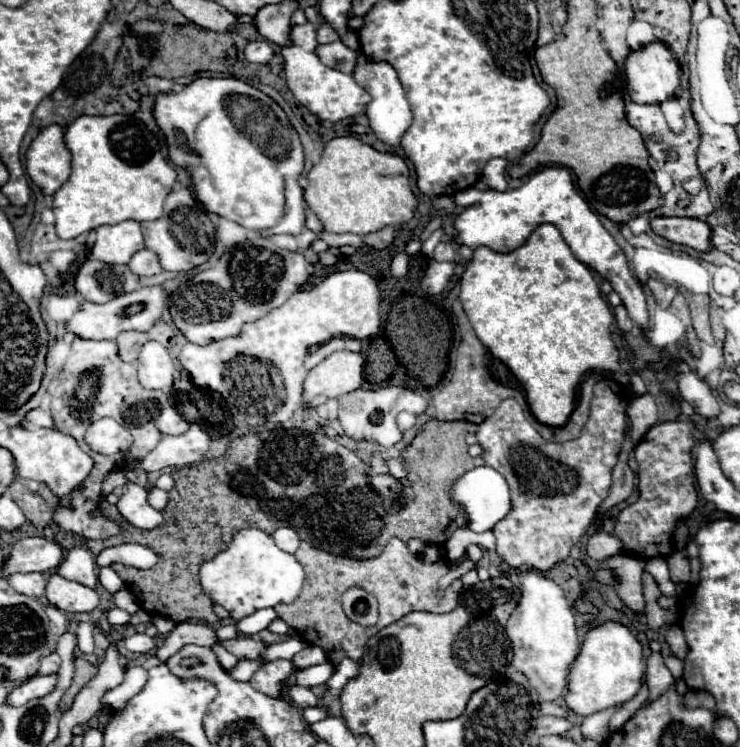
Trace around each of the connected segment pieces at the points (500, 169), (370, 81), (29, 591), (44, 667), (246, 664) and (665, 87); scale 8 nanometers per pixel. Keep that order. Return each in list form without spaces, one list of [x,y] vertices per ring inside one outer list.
[[[494,158],[486,163],[482,171],[482,181],[493,190],[506,191],[508,184],[505,178],[505,169],[507,168],[506,160]]]
[[[358,51],[358,65],[354,69],[354,79],[358,85],[362,85],[372,101],[366,107],[366,117],[370,121],[370,127],[374,131],[374,135],[390,145],[390,147],[398,147],[400,139],[404,137],[404,133],[408,131],[408,127],[412,125],[412,111],[410,111],[410,103],[404,95],[404,89],[398,81],[398,73],[394,73],[392,65],[382,65],[382,63],[374,63],[374,61],[366,61],[366,57],[362,57],[362,51]]]
[[[12,573],[8,577],[8,583],[22,595],[30,595],[30,597],[38,597],[42,599],[44,597],[44,577],[42,573],[36,573],[36,575],[24,575],[24,573]]]
[[[54,651],[54,653],[46,655],[46,657],[42,657],[40,669],[38,669],[36,675],[56,675],[58,669],[60,669],[60,655]]]
[[[238,661],[236,669],[230,671],[230,675],[236,679],[236,681],[248,681],[252,675],[254,675],[254,669],[258,669],[258,665],[262,665],[262,661]]]
[[[654,41],[638,51],[632,51],[626,59],[626,79],[628,79],[628,93],[634,103],[642,105],[660,105],[676,95],[676,89],[680,85],[680,65],[672,57],[670,49]]]

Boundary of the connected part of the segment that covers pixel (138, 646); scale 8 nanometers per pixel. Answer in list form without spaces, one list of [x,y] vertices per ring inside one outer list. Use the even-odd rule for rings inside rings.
[[[132,633],[124,639],[124,647],[130,651],[130,653],[148,653],[156,647],[156,641],[148,635],[140,635],[140,633]]]

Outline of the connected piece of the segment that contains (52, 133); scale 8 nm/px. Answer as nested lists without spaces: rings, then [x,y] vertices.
[[[48,125],[32,141],[26,153],[26,171],[44,195],[54,195],[70,177],[70,151],[64,145],[64,129]]]

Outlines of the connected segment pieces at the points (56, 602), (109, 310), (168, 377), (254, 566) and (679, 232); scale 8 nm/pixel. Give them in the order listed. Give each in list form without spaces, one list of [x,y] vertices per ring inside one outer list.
[[[52,575],[46,585],[46,599],[50,605],[68,611],[68,613],[82,613],[92,611],[98,607],[100,597],[94,589],[84,587],[76,581],[66,581],[58,575]]]
[[[140,287],[132,293],[114,297],[108,303],[94,305],[94,303],[84,303],[76,315],[68,321],[68,331],[76,333],[78,337],[86,339],[116,339],[124,331],[150,331],[162,317],[162,311],[166,309],[166,293],[162,287]]]
[[[148,341],[142,347],[136,367],[138,367],[138,379],[146,389],[160,389],[160,391],[172,389],[176,365],[170,357],[170,351],[164,345]]]
[[[248,527],[236,531],[228,549],[200,567],[200,581],[212,601],[228,609],[232,619],[240,621],[258,609],[296,601],[302,591],[304,569],[294,555],[282,551],[268,533]]]
[[[656,217],[652,221],[652,231],[672,243],[692,247],[696,251],[710,251],[712,229],[706,221],[686,219],[686,217]]]

